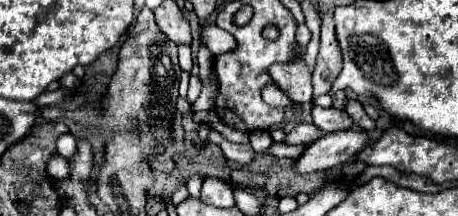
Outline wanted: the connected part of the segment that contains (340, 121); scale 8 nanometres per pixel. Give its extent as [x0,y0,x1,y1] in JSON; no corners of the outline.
[312,106,352,132]

